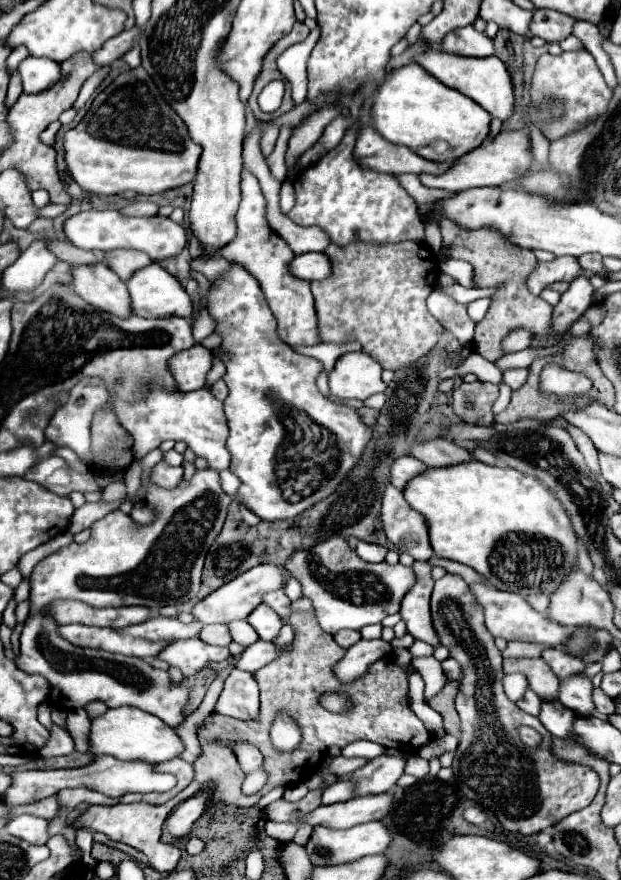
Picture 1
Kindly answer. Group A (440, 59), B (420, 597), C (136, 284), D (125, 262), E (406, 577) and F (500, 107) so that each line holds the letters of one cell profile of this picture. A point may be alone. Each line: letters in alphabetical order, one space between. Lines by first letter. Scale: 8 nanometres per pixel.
A F
B
C
D
E

